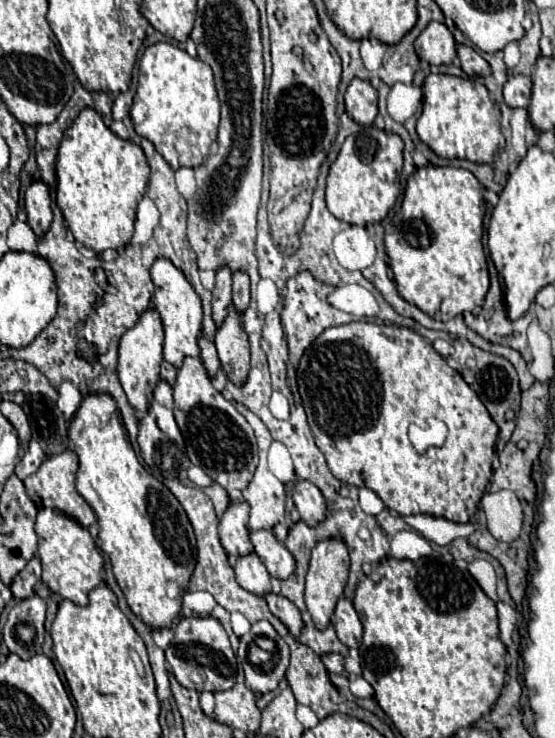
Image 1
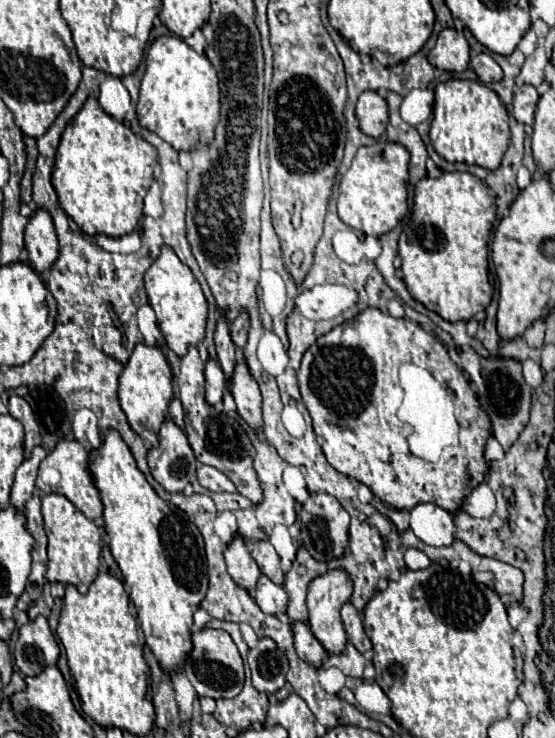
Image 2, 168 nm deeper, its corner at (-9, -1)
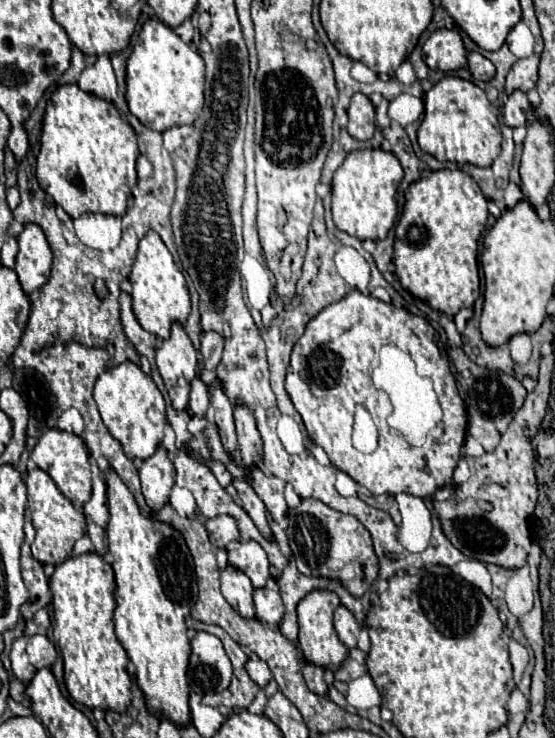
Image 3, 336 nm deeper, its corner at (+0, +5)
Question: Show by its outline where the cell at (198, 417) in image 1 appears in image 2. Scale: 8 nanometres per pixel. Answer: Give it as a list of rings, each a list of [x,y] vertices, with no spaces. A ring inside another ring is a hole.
[[[190,346],[188,354],[184,358],[180,358],[180,372],[176,376],[176,384],[178,384],[178,398],[184,408],[186,436],[188,436],[188,442],[190,442],[196,458],[202,464],[214,466],[220,472],[224,472],[236,484],[236,488],[242,496],[246,496],[252,504],[260,504],[262,488],[260,488],[260,482],[252,468],[252,458],[256,454],[254,446],[234,418],[228,418],[228,416],[216,412],[214,406],[208,406],[204,402],[204,362],[194,346]]]

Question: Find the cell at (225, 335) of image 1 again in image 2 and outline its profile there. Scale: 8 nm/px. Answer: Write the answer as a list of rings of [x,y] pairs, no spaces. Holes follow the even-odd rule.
[[[244,362],[236,366],[236,378],[232,378],[232,396],[238,408],[238,414],[246,420],[246,424],[260,432],[262,428],[262,396],[256,386],[256,380],[248,374]]]

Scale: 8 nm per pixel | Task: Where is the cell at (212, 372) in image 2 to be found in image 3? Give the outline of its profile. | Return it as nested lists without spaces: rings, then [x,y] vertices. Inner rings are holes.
[[[195,376],[195,380],[191,382],[191,394],[189,394],[189,410],[193,416],[197,414],[207,414],[207,408],[209,408],[209,392],[207,392],[207,386],[205,382]]]

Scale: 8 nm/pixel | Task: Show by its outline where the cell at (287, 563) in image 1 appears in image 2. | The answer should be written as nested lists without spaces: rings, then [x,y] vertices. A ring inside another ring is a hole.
[[[264,540],[264,542],[258,542],[258,544],[250,550],[250,554],[252,554],[252,558],[256,560],[256,564],[260,566],[260,572],[262,572],[264,576],[268,576],[274,584],[282,586],[282,582],[284,582],[284,572],[282,572],[282,568],[280,568],[280,556],[276,554],[274,546],[272,546],[268,540]]]

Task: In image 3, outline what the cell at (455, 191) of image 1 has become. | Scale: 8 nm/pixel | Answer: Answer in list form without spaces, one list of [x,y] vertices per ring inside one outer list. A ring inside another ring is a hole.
[[[437,170],[417,180],[405,192],[405,206],[395,228],[395,274],[405,290],[427,302],[433,310],[455,316],[463,306],[473,306],[479,298],[477,248],[479,236],[487,224],[487,198],[479,184],[463,170]]]

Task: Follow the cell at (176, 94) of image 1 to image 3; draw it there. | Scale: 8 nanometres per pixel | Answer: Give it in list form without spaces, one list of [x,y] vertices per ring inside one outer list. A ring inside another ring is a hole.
[[[149,20],[135,46],[133,54],[127,62],[127,104],[133,116],[151,130],[163,132],[163,128],[171,128],[171,124],[187,124],[195,122],[199,116],[199,108],[203,108],[203,82],[205,68],[203,58],[197,48],[185,44],[169,26],[159,20]]]

